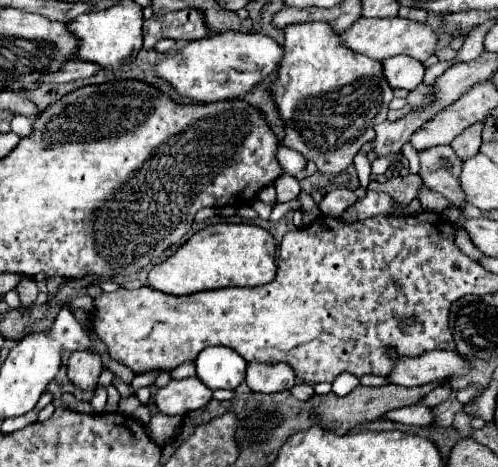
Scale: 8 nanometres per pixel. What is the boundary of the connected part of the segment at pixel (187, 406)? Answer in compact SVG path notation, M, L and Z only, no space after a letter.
M196 376L170 380L168 386L160 388L154 402L162 414L186 414L196 408L202 408L210 402L212 390Z

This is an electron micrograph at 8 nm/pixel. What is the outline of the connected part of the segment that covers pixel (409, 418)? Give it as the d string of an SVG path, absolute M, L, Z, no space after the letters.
M412 404L412 406L404 406L398 410L390 410L386 414L388 420L394 422L402 422L402 424L414 424L414 426L426 426L434 420L434 414L430 408L422 406L422 404Z

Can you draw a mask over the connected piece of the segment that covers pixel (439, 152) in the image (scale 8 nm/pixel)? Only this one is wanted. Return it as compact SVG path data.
M434 146L418 152L420 176L424 186L442 194L448 200L448 208L462 208L464 192L460 192L460 168L462 160L454 154L450 146Z

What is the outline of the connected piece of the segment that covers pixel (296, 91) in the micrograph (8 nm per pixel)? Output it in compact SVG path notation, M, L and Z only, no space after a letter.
M328 22L290 24L286 28L284 58L272 92L286 122L282 144L302 152L324 174L340 174L352 164L362 144L374 140L374 126L386 120L392 100L382 62L344 48L340 34Z

